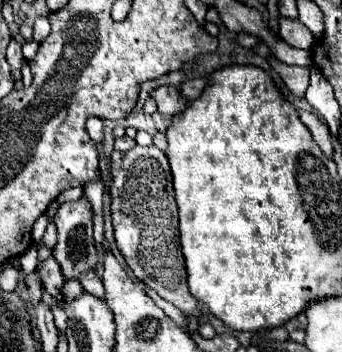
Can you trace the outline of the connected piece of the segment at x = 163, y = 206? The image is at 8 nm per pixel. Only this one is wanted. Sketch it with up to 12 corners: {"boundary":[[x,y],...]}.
{"boundary":[[111,154],[114,236],[140,282],[198,318],[166,154]]}

